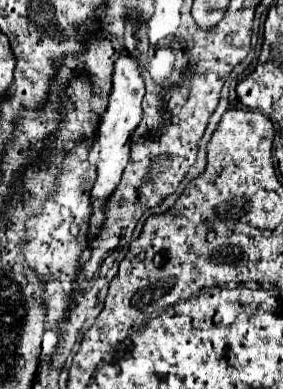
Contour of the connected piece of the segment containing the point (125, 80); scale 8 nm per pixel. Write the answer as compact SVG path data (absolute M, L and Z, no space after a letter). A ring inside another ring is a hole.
M121 55L115 65L113 65L113 89L109 95L109 105L107 111L101 117L101 125L99 125L99 161L97 161L97 181L93 185L91 197L93 197L93 207L95 213L91 217L91 235L97 231L97 227L101 227L105 213L103 213L103 205L105 199L115 191L115 187L121 181L123 169L129 161L129 145L131 145L131 135L135 131L135 127L141 121L141 99L145 95L145 83L141 77L141 69L139 69L139 59L135 55Z

